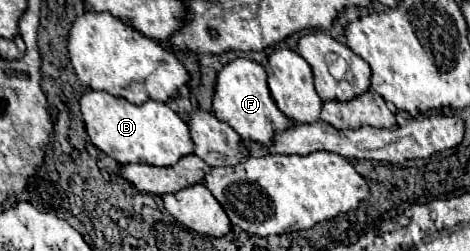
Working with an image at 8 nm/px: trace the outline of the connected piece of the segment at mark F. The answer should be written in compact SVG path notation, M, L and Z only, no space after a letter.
M237 58L223 66L223 70L217 74L217 86L215 86L215 98L213 98L213 114L227 122L241 138L247 138L251 142L259 142L269 146L273 142L273 136L277 132L285 132L289 128L295 128L295 122L289 120L275 104L269 86L267 86L267 72L261 64L245 58Z

